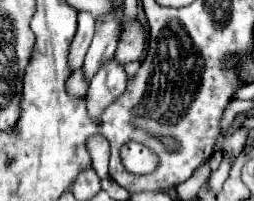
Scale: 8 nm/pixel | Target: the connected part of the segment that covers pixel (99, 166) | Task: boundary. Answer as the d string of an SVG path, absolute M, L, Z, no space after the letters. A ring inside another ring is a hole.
M89 137L89 155L93 159L93 169L97 171L99 179L107 177L107 163L109 163L109 141L103 137Z

